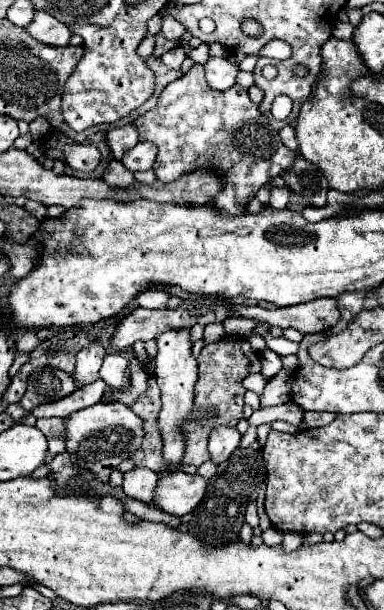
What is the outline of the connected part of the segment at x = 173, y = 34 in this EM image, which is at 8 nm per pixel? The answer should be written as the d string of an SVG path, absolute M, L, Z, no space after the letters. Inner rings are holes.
M163 16L163 28L161 28L161 34L169 40L179 40L183 34L185 34L185 26L175 20L173 16Z

